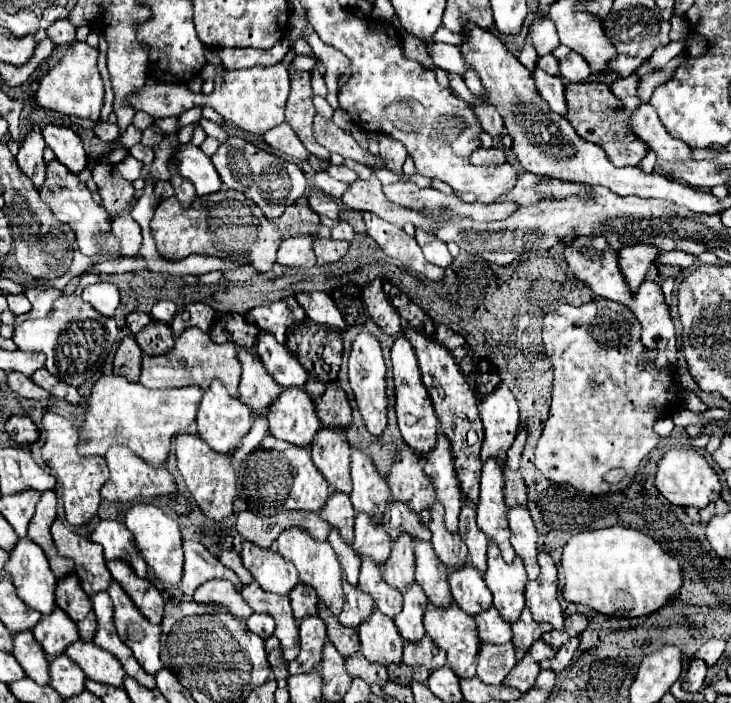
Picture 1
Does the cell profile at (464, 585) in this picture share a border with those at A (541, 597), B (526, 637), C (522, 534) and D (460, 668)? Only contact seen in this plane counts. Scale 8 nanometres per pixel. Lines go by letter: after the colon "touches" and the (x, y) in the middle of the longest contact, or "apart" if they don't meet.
A: apart
B: apart
C: apart
D: touches (463, 610)

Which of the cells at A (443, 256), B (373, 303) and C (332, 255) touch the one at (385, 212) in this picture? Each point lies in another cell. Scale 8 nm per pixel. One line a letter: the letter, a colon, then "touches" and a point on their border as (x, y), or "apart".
A: touches (425, 231)
B: apart
C: apart

